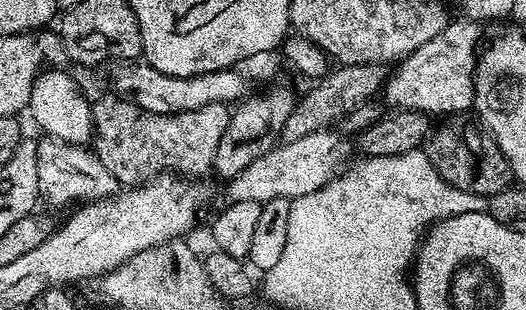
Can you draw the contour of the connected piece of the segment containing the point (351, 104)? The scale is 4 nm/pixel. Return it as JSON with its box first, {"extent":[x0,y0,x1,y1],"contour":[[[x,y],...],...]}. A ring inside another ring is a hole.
{"extent":[279,62,386,143],"contour":[[[375,62],[354,64],[353,66],[339,65],[332,69],[336,70],[330,71],[305,98],[301,97],[297,101],[296,107],[290,112],[280,133],[279,141],[281,143],[302,140],[302,136],[310,136],[310,132],[329,129],[333,123],[342,119],[359,103],[367,103],[369,100],[375,99],[386,81],[385,67]]]}

